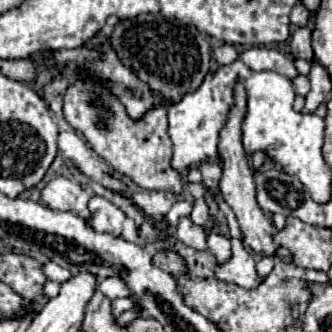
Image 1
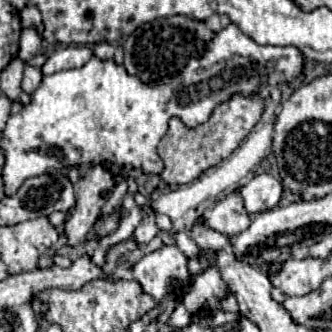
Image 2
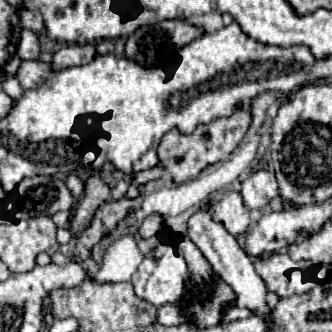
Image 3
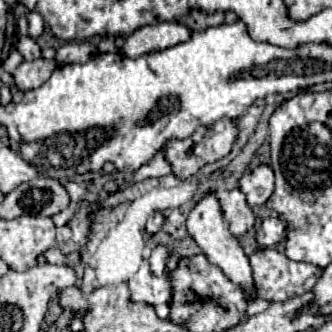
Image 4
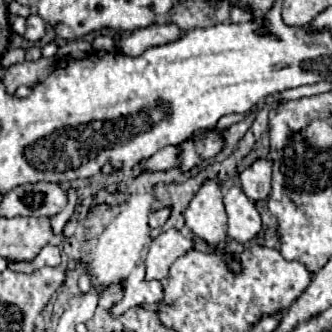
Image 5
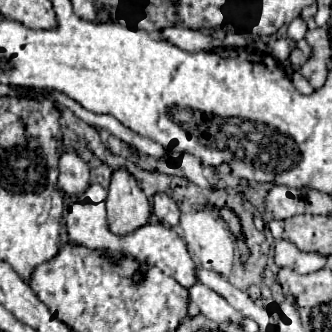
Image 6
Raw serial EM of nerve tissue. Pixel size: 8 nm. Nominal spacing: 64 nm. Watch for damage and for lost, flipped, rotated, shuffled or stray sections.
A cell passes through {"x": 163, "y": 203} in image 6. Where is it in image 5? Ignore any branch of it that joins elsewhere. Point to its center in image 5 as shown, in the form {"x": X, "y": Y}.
{"x": 157, "y": 219}

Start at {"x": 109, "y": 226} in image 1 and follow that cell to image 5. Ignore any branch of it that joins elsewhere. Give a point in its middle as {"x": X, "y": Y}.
{"x": 244, "y": 220}

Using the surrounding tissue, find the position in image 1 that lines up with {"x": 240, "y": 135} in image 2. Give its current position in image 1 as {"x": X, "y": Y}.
{"x": 91, "y": 135}

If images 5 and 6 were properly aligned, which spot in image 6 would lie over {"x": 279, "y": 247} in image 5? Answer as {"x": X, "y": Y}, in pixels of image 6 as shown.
{"x": 52, "y": 247}

